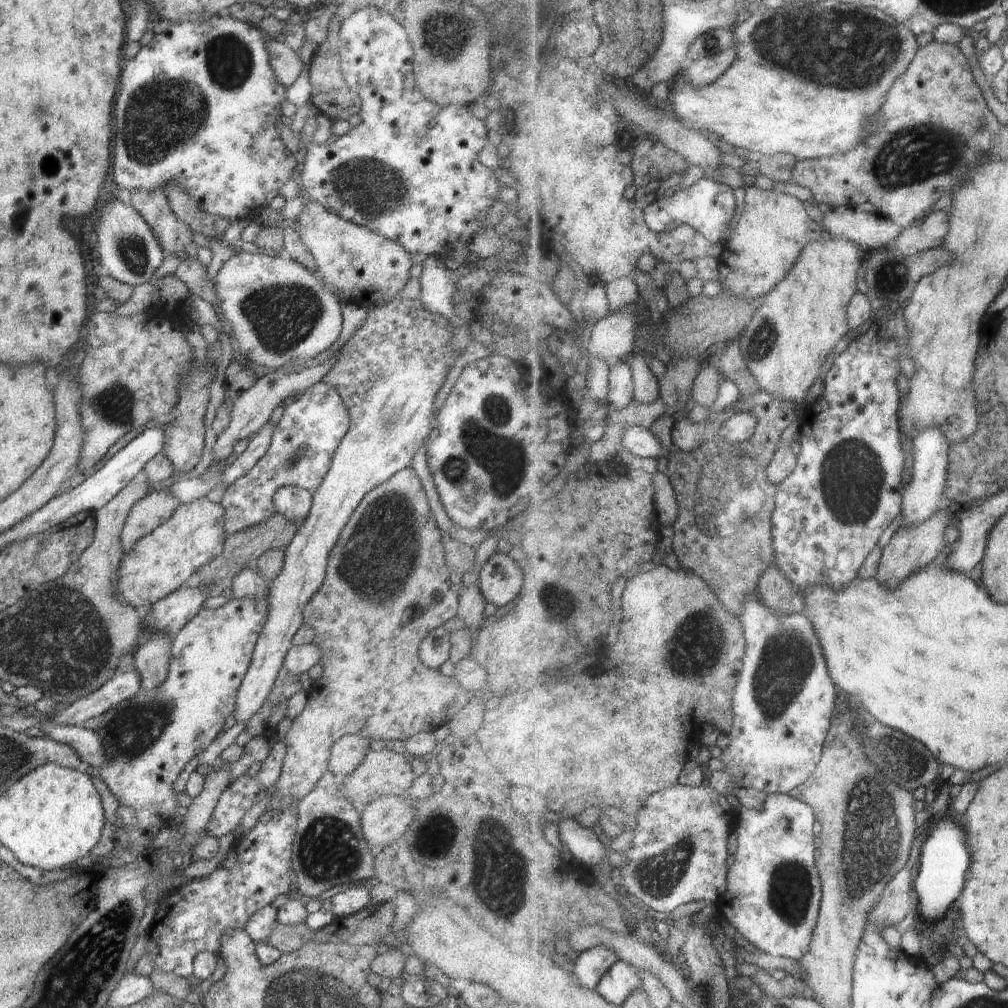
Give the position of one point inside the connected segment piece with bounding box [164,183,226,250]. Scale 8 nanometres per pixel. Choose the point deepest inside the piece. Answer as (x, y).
(197, 220)

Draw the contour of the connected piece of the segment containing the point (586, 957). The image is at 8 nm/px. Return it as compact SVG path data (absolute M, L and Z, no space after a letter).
M599 946L581 953L571 967L584 986L598 989L604 976L620 959L620 955L612 947Z

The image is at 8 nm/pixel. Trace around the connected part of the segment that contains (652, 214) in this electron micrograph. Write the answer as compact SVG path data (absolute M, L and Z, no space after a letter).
M705 177L671 197L659 198L646 208L645 217L649 226L656 232L670 232L686 223L705 234L710 242L720 242L736 216L736 206L738 206L736 192L731 186Z

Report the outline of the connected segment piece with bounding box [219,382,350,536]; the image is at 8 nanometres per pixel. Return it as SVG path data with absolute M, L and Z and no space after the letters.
M324 382L316 383L284 404L283 415L275 426L266 454L245 475L225 489L220 505L225 516L223 529L227 536L241 533L270 518L275 512L273 498L280 487L298 487L314 493L330 468L336 447L349 429L349 412L338 391Z

